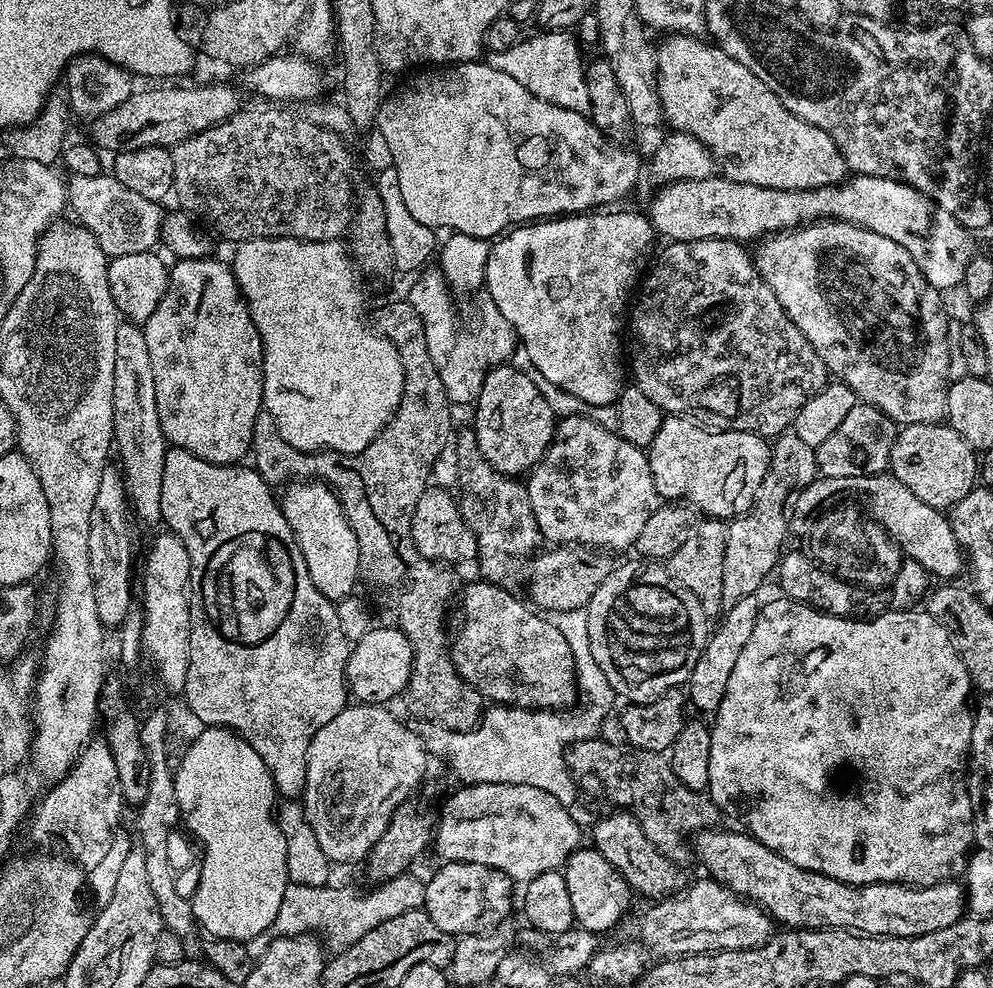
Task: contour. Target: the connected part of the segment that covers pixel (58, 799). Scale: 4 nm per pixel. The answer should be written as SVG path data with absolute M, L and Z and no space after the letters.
M107 739L89 740L73 768L51 788L31 813L33 834L40 840L57 836L68 847L67 855L81 869L98 867L112 848L112 831L120 820L122 809L118 768L114 766Z

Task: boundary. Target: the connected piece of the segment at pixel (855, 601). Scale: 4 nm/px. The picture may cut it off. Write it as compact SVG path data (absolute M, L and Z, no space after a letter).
M785 551L780 557L778 565L778 577L780 576L780 588L785 597L797 600L800 604L808 604L811 608L817 608L820 612L827 612L829 616L846 616L849 618L864 618L869 614L881 611L881 593L860 587L829 571L823 565L817 563L807 551Z

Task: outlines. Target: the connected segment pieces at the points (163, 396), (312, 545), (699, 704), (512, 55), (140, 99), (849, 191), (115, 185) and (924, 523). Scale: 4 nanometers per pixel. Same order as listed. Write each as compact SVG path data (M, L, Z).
M183 258L171 265L168 273L168 289L158 302L154 314L143 321L146 347L150 349L150 366L154 366L154 394L158 398L158 422L162 422L162 434L173 448L181 448L206 462L215 464L239 464L249 455L252 446L254 418L262 410L264 402L264 347L260 341L258 330L248 313L248 307L240 293L238 282L234 278L231 267L220 260L205 258L203 260L185 260Z
M312 478L309 484L289 483L283 489L280 508L284 512L286 522L290 522L290 530L302 550L302 558L306 558L306 570L310 570L310 582L318 586L321 594L330 601L344 600L353 595L358 588L358 577L360 575L360 555L358 554L358 538L354 538L354 530L344 513L344 507L340 499L327 484Z
M759 595L742 598L742 602L734 602L719 617L720 625L711 629L708 637L708 644L702 650L698 662L694 662L694 670L690 674L686 685L686 700L700 712L714 714L718 706L722 706L722 698L726 698L726 686L730 674L734 671L734 665L738 662L750 633L754 631L754 622L758 622L758 614L762 607L762 600Z
M537 31L537 36L521 38L516 41L510 50L493 52L490 62L494 70L502 70L502 74L510 74L517 82L522 82L530 94L542 98L551 104L562 106L566 110L587 113L590 106L590 98L586 94L586 82L584 70L585 57L580 57L580 48L576 40L567 31L546 32Z
M200 84L197 88L156 87L160 88L148 88L145 92L133 91L132 96L126 98L126 102L91 121L90 128L93 136L91 139L105 153L108 151L109 154L115 154L146 146L171 150L178 142L202 130L210 130L210 126L218 126L242 108L241 93L228 84Z
M713 174L700 181L676 181L666 184L659 189L653 198L652 205L646 208L647 215L652 221L655 231L669 241L678 240L739 240L741 242L759 241L773 232L787 232L795 230L805 222L813 220L844 220L848 224L857 224L874 234L882 234L890 238L890 242L898 242L914 262L918 262L918 270L930 282L930 286L941 290L947 288L959 289L964 283L964 271L972 261L977 251L976 244L972 241L973 233L958 222L942 206L928 196L923 196L916 188L903 184L890 178L877 176L857 176L845 179L838 184L831 184L825 188L814 190L774 190L766 186L753 184L739 184L729 180L723 174Z
M101 172L94 177L83 177L81 175L71 175L66 182L68 190L68 204L74 208L77 221L84 225L97 238L98 244L107 256L122 257L123 254L136 254L153 251L161 241L163 233L164 210L159 201L142 197L134 190L127 189L118 182L116 176L108 172Z
M891 471L862 478L820 476L814 482L810 482L810 486L797 491L790 508L791 519L811 521L828 504L827 500L832 500L835 496L853 496L852 500L856 502L860 502L858 500L864 496L863 507L874 514L875 521L901 553L907 559L918 562L918 566L927 570L929 577L948 582L956 578L959 572L961 575L965 571L964 551L960 549L958 538L954 538L954 530L947 515L941 509L926 506L926 502L922 502L922 498L917 498L903 482L898 482L898 478L893 476Z

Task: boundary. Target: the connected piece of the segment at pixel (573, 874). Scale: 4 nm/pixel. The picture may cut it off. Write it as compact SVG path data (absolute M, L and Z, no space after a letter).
M581 846L570 854L563 866L566 878L566 890L570 893L570 902L574 906L574 918L579 927L597 934L608 932L628 912L634 893L628 883L602 858L595 846Z

